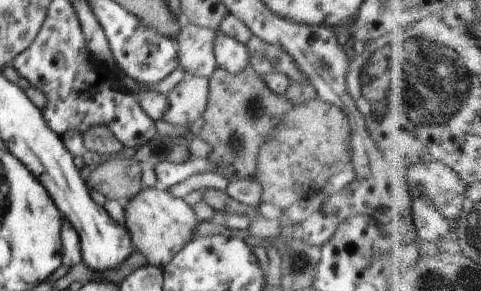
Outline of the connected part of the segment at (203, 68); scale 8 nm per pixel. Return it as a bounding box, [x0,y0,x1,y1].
[178,20,217,78]

